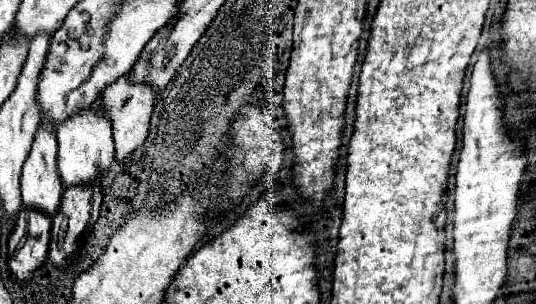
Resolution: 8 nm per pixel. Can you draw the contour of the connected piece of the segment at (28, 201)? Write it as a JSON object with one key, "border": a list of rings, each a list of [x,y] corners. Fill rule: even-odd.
{"border":[[[43,121],[35,133],[35,141],[31,145],[29,157],[23,165],[21,175],[21,193],[23,193],[23,207],[27,209],[43,209],[47,215],[55,215],[55,209],[59,207],[59,193],[63,193],[63,185],[59,181],[57,171],[57,141],[55,141],[55,127],[47,121]]]}

